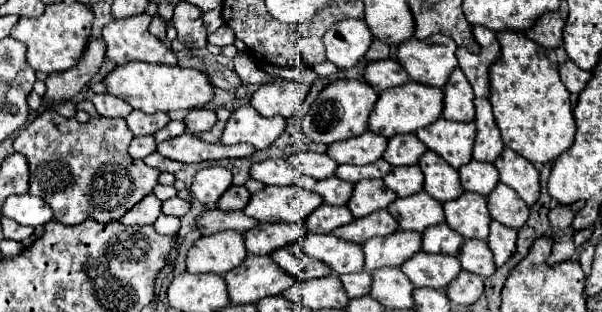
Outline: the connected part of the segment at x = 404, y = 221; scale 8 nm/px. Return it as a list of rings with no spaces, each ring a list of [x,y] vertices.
[[[424,190],[406,198],[396,198],[386,210],[394,216],[402,230],[422,232],[428,226],[444,222],[442,202],[430,198]]]

